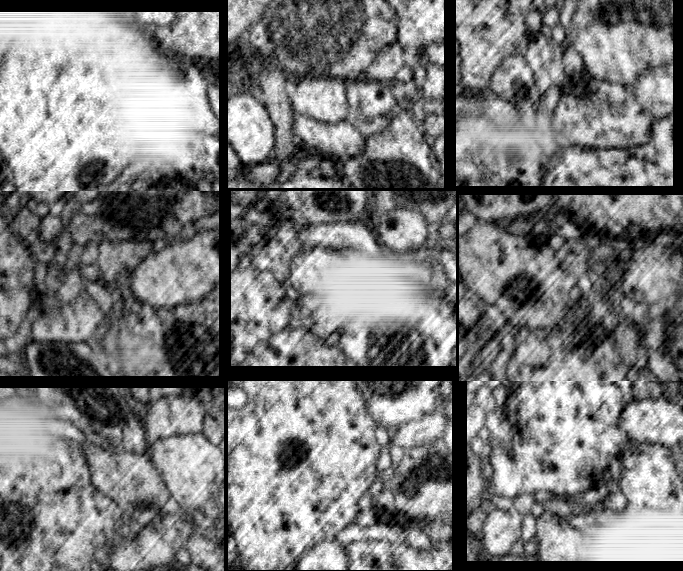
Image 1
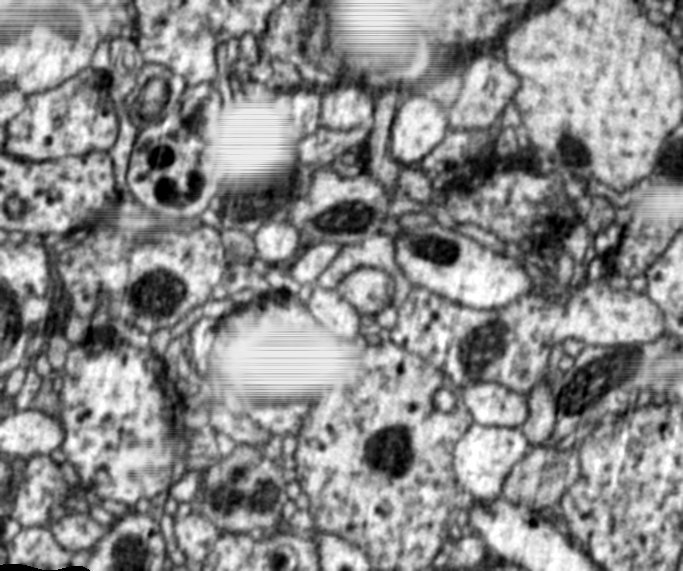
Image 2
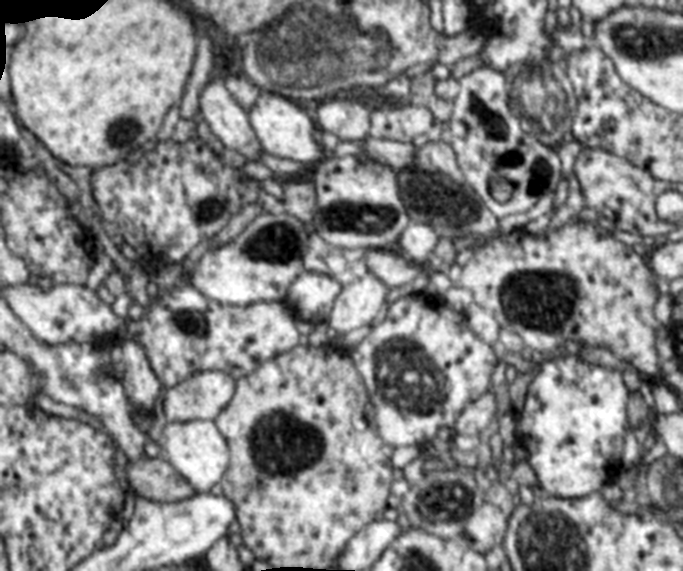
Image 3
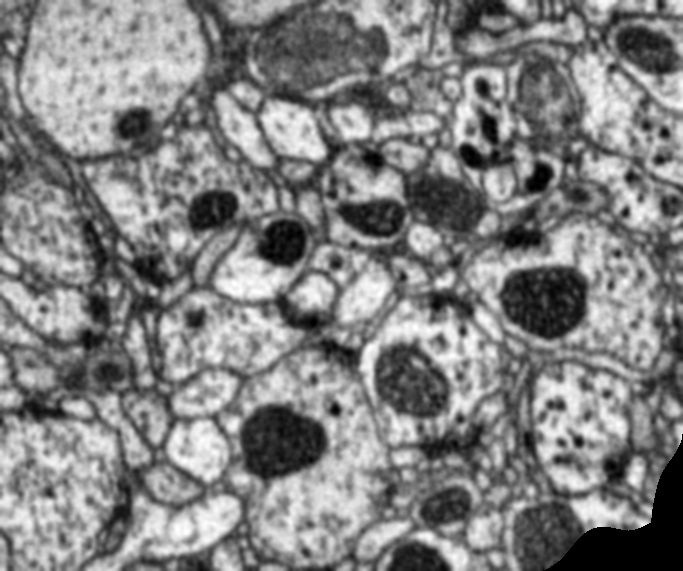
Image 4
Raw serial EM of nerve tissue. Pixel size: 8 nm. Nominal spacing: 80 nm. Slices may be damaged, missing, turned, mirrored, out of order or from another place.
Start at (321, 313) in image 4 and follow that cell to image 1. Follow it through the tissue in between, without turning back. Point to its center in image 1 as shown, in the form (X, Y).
(314, 272)

